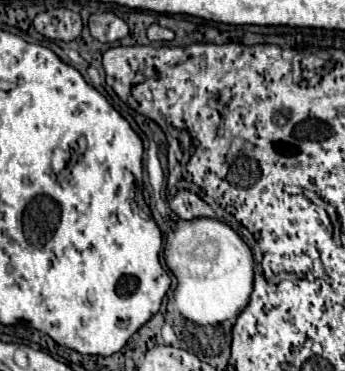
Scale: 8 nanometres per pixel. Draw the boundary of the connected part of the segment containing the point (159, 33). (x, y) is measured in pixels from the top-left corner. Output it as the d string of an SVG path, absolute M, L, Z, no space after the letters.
M151 24L147 28L147 38L151 42L165 42L165 40L173 40L173 32L163 28L163 26L159 26L159 24Z

